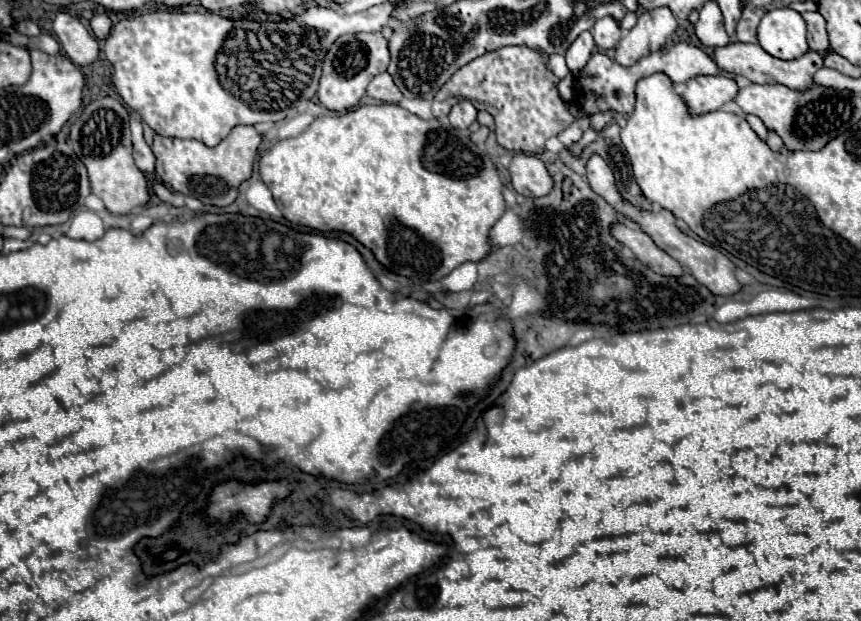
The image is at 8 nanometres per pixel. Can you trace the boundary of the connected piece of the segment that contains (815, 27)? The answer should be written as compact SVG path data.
M815 11L815 13L803 13L803 19L807 23L807 41L809 47L817 53L827 53L829 51L829 35L825 31L825 21L823 17Z

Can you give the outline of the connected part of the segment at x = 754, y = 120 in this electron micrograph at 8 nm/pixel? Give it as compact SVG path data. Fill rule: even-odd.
M747 115L747 121L749 121L749 125L751 125L751 129L759 135L759 139L761 141L767 141L767 127L763 125L763 121L759 119L759 117L755 117L755 115Z

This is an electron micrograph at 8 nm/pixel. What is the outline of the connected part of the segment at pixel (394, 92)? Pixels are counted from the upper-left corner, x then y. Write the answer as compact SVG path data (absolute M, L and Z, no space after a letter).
M381 73L379 77L375 77L371 85L367 87L367 95L379 101L385 101L385 103L399 103L403 99L403 93L393 83L389 73Z

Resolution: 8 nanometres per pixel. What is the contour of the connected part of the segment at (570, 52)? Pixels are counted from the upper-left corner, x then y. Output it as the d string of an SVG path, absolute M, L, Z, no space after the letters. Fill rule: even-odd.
M587 31L587 33L581 33L581 35L575 39L575 43L567 49L567 53L565 53L567 67L571 69L571 73L575 73L575 75L581 73L581 71L585 69L587 61L591 59L593 51L595 51L595 41L593 41L591 33L589 33L589 31Z

